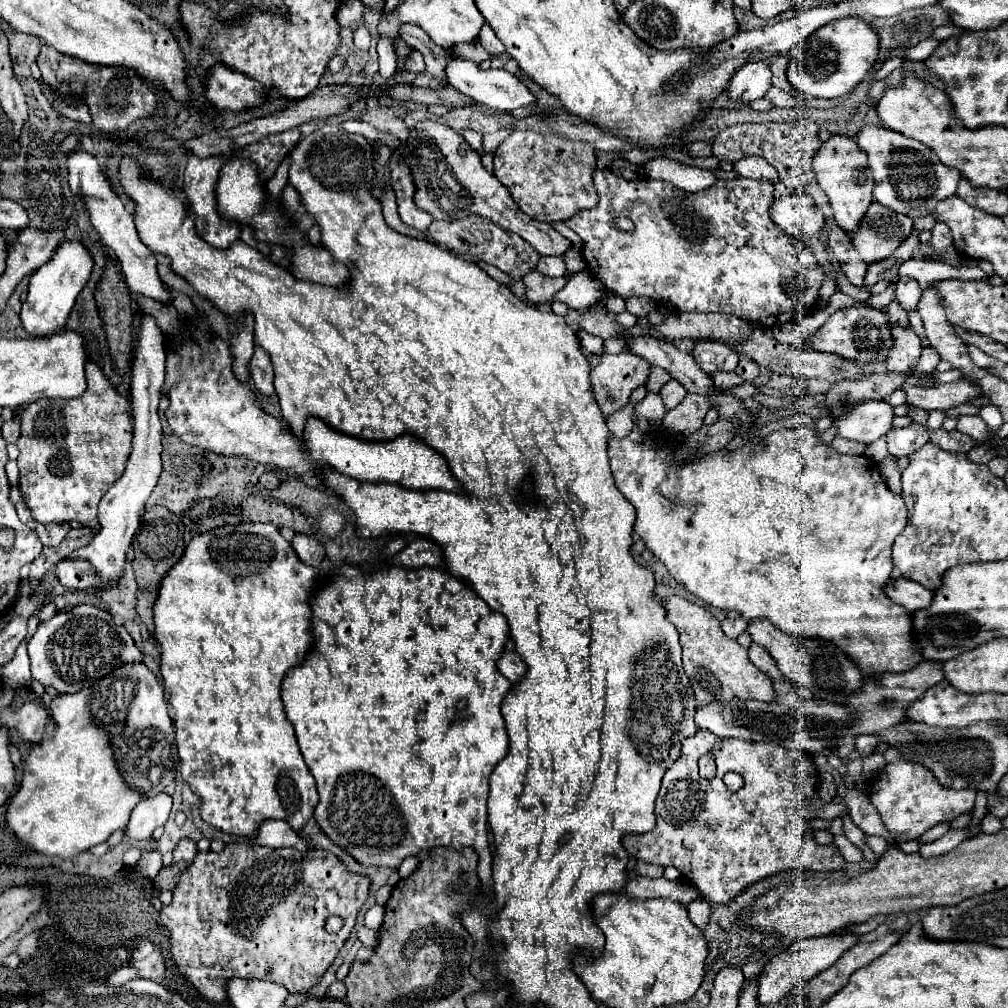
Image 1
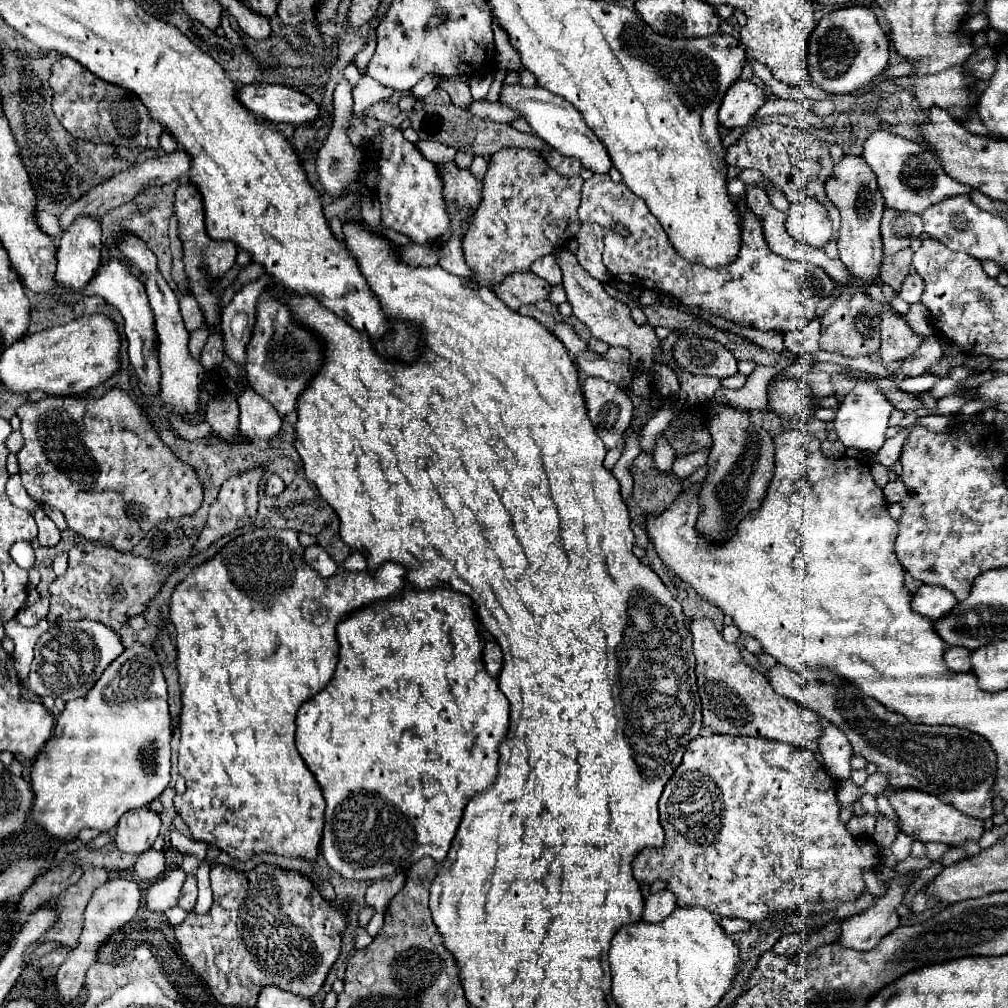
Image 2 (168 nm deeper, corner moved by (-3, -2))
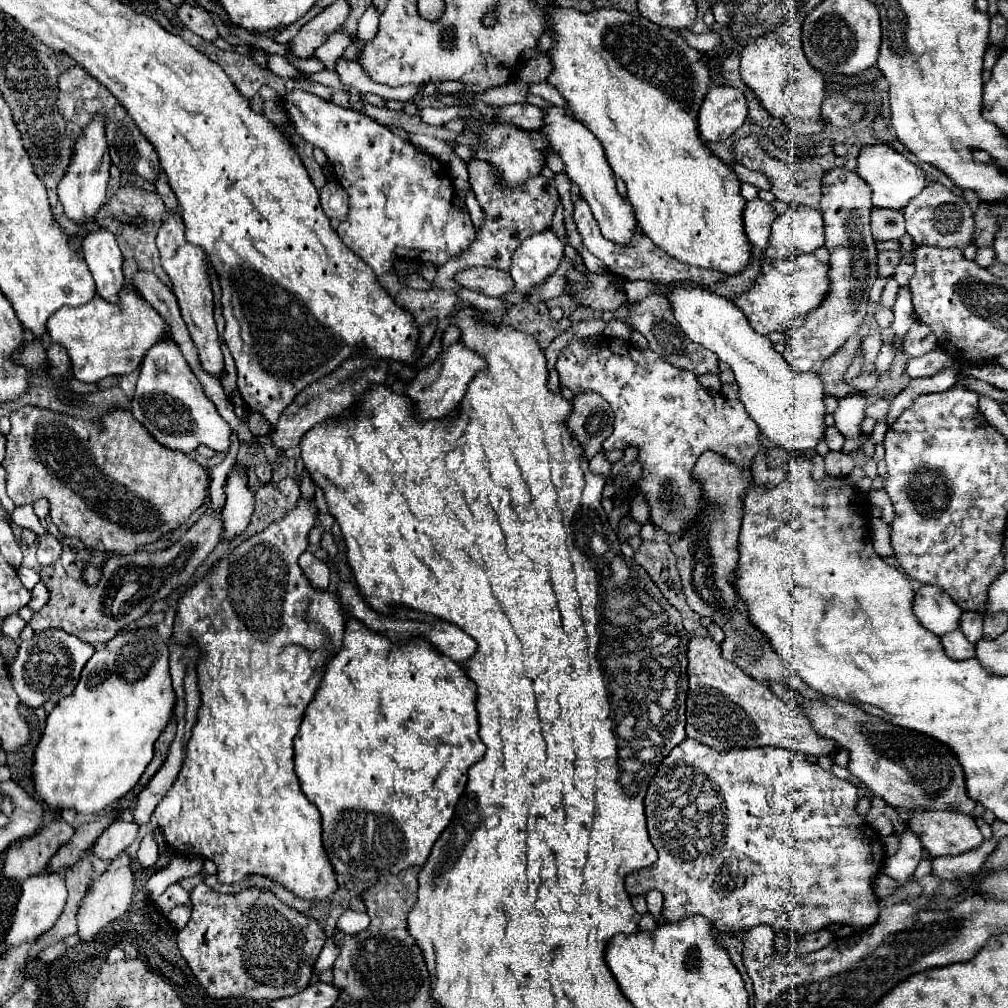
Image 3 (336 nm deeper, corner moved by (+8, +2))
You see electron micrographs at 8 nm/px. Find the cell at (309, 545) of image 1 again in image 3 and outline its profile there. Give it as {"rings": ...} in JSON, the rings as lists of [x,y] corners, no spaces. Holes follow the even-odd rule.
{"rings":[[[306,550],[300,560],[298,560],[304,576],[310,580],[312,586],[316,588],[328,588],[328,582],[330,582],[330,568],[326,562],[318,560],[310,550]]]}

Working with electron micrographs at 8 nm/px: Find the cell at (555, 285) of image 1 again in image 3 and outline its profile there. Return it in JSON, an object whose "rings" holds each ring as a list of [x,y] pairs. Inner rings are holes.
{"rings":[[[468,268],[462,274],[458,274],[456,280],[474,292],[482,292],[494,298],[502,298],[514,292],[512,276],[496,268]]]}

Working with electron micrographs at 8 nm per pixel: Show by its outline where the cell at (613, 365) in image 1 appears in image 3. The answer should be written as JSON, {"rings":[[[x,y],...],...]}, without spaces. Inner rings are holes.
{"rings":[[[592,392],[576,394],[572,404],[574,412],[568,418],[568,428],[584,446],[584,456],[592,458],[602,450],[602,442],[612,434],[612,408],[604,402],[604,398],[600,398],[600,394]]]}

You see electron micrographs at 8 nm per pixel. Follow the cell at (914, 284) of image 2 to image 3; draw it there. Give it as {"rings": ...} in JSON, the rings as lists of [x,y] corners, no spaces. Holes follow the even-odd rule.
{"rings":[[[904,254],[896,272],[894,272],[894,280],[900,284],[900,286],[908,286],[908,282],[912,280],[912,274],[914,274],[914,254]]]}

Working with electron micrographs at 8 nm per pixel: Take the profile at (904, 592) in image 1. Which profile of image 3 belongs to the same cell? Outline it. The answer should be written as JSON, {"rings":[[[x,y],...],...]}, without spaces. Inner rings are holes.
{"rings":[[[924,584],[916,590],[912,610],[920,624],[926,630],[932,630],[936,636],[944,636],[946,632],[952,632],[958,628],[962,610],[948,598],[940,586]]]}

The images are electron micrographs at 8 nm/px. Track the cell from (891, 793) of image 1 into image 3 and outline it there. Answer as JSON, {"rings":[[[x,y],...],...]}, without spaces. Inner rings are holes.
{"rings":[[[918,810],[906,822],[922,840],[922,846],[932,858],[958,856],[982,844],[982,834],[970,814]]]}

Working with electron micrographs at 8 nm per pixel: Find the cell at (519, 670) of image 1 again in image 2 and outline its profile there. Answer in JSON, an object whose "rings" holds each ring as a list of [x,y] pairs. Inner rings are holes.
{"rings":[[[487,638],[487,640],[485,640],[485,646],[483,646],[483,656],[481,656],[481,658],[483,658],[483,664],[485,664],[487,672],[489,672],[493,678],[497,678],[497,674],[499,674],[499,670],[501,670],[501,664],[503,664],[499,644]]]}

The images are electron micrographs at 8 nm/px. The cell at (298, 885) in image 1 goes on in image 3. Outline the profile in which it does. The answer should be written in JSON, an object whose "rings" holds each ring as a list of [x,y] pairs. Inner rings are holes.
{"rings":[[[200,882],[192,890],[192,904],[194,910],[190,922],[178,932],[178,950],[210,998],[272,1000],[292,996],[310,984],[314,962],[326,942],[324,928],[314,918],[286,906],[270,890],[256,886],[244,888],[238,894],[220,894]]]}

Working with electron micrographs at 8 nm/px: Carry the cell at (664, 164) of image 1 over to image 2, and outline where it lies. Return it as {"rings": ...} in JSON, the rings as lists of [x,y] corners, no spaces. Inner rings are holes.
{"rings":[[[735,178],[735,180],[727,180],[727,188],[729,188],[729,194],[733,194],[733,198],[747,198],[747,184],[745,182],[741,182],[739,178]]]}

